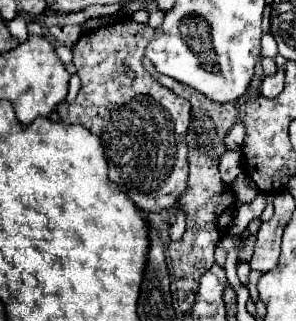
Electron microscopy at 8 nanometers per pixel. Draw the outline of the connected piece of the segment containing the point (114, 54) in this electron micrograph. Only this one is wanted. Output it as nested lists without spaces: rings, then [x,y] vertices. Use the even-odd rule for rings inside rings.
[[[121,19],[121,23],[111,23],[109,27],[99,27],[97,31],[85,31],[81,35],[81,39],[71,47],[71,51],[73,51],[73,65],[77,67],[77,75],[81,77],[81,89],[79,89],[79,93],[77,93],[77,97],[75,97],[73,103],[69,103],[69,105],[67,103],[61,103],[57,107],[57,111],[61,115],[61,121],[65,125],[79,123],[79,125],[83,125],[85,129],[89,129],[93,135],[97,135],[101,139],[101,145],[103,145],[103,151],[105,151],[105,159],[107,159],[107,165],[109,165],[109,179],[113,183],[117,183],[125,193],[129,193],[129,197],[133,199],[133,203],[141,211],[145,211],[145,213],[159,213],[163,209],[173,207],[177,203],[177,199],[181,197],[181,193],[187,189],[187,141],[185,141],[185,135],[187,135],[187,127],[189,127],[189,119],[191,119],[191,105],[189,105],[189,101],[183,99],[183,97],[177,97],[173,91],[169,91],[159,81],[155,81],[145,71],[145,67],[141,63],[141,59],[145,57],[145,47],[153,39],[153,35],[155,35],[155,29],[153,27],[149,27],[147,23],[135,23],[133,19]],[[123,65],[129,65],[131,71],[135,71],[135,79],[131,79],[127,75],[127,71],[123,69]]]

